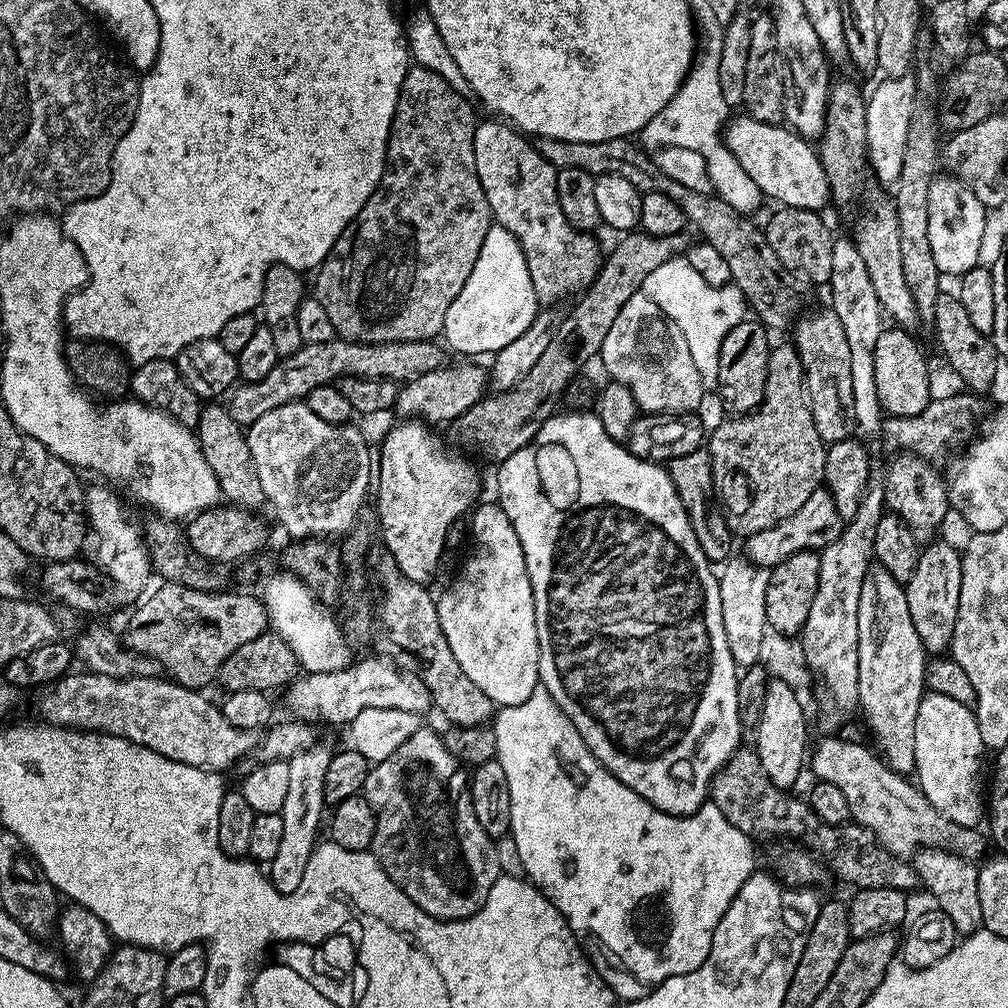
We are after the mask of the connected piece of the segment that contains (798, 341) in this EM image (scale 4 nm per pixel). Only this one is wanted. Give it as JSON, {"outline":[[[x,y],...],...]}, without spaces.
{"outline":[[[831,310],[803,316],[795,321],[794,343],[802,358],[804,387],[808,390],[808,405],[814,414],[814,422],[818,426],[821,438],[828,444],[847,440],[854,432],[854,385],[850,376],[850,351],[846,333],[837,314]]]}

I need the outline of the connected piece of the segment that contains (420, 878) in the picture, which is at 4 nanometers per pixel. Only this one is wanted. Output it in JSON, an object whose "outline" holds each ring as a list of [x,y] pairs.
{"outline":[[[422,726],[419,730],[410,735],[406,742],[399,746],[398,750],[394,750],[384,761],[373,763],[368,770],[368,777],[364,783],[363,796],[368,799],[370,806],[376,815],[376,829],[374,830],[374,838],[372,839],[372,847],[370,849],[376,861],[383,866],[384,872],[388,877],[398,885],[403,892],[408,895],[426,914],[430,914],[436,920],[464,920],[467,916],[472,916],[486,902],[486,898],[490,894],[490,886],[494,886],[494,882],[502,874],[498,866],[498,854],[496,853],[496,840],[486,834],[486,830],[482,830],[482,826],[478,823],[478,818],[474,814],[474,806],[470,798],[469,773],[466,771],[465,765],[454,758],[454,754],[450,754],[450,750],[446,750],[443,735],[439,731],[428,726]]]}

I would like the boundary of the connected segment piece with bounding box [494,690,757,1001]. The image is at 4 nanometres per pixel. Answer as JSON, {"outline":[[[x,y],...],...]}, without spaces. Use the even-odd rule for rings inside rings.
{"outline":[[[537,690],[532,699],[522,702],[517,708],[500,708],[494,716],[494,727],[496,759],[499,760],[502,770],[506,770],[506,782],[510,786],[510,834],[518,845],[524,876],[564,915],[569,929],[576,933],[581,945],[591,957],[592,965],[598,970],[602,969],[604,981],[612,987],[613,997],[621,1001],[641,1000],[651,989],[666,982],[666,978],[685,976],[698,970],[698,966],[702,966],[702,962],[706,962],[710,954],[710,942],[714,938],[718,922],[722,922],[722,914],[726,914],[730,902],[734,902],[738,890],[742,890],[742,882],[746,882],[746,878],[750,878],[757,867],[756,860],[752,857],[753,841],[750,837],[742,830],[732,827],[726,814],[722,814],[722,810],[718,810],[718,806],[711,802],[704,803],[697,812],[691,812],[688,816],[671,816],[646,802],[646,798],[634,794],[630,786],[618,782],[614,774],[610,774],[597,762],[586,742],[582,742],[582,734],[578,734],[570,718],[566,718],[554,698],[543,690]],[[599,944],[604,947],[604,960],[596,956],[600,952]]]}

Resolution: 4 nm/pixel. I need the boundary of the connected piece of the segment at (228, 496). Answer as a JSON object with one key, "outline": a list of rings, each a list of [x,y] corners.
{"outline":[[[208,402],[201,407],[198,425],[200,449],[206,458],[206,466],[214,470],[214,478],[220,487],[220,495],[231,505],[249,510],[265,507],[266,499],[263,494],[258,469],[254,457],[247,445],[245,429],[234,418],[230,418],[227,407],[220,402]]]}

